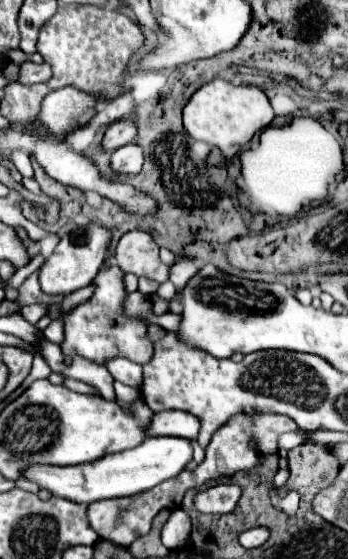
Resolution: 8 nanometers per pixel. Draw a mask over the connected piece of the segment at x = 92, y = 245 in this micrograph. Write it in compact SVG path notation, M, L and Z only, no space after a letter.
M88 222L82 228L72 230L70 234L64 234L56 246L56 250L52 252L52 256L42 264L40 268L40 286L46 294L72 294L78 288L88 286L96 274L100 272L104 260L106 260L106 252L110 248L110 240L112 234L108 228L100 226L98 222Z

